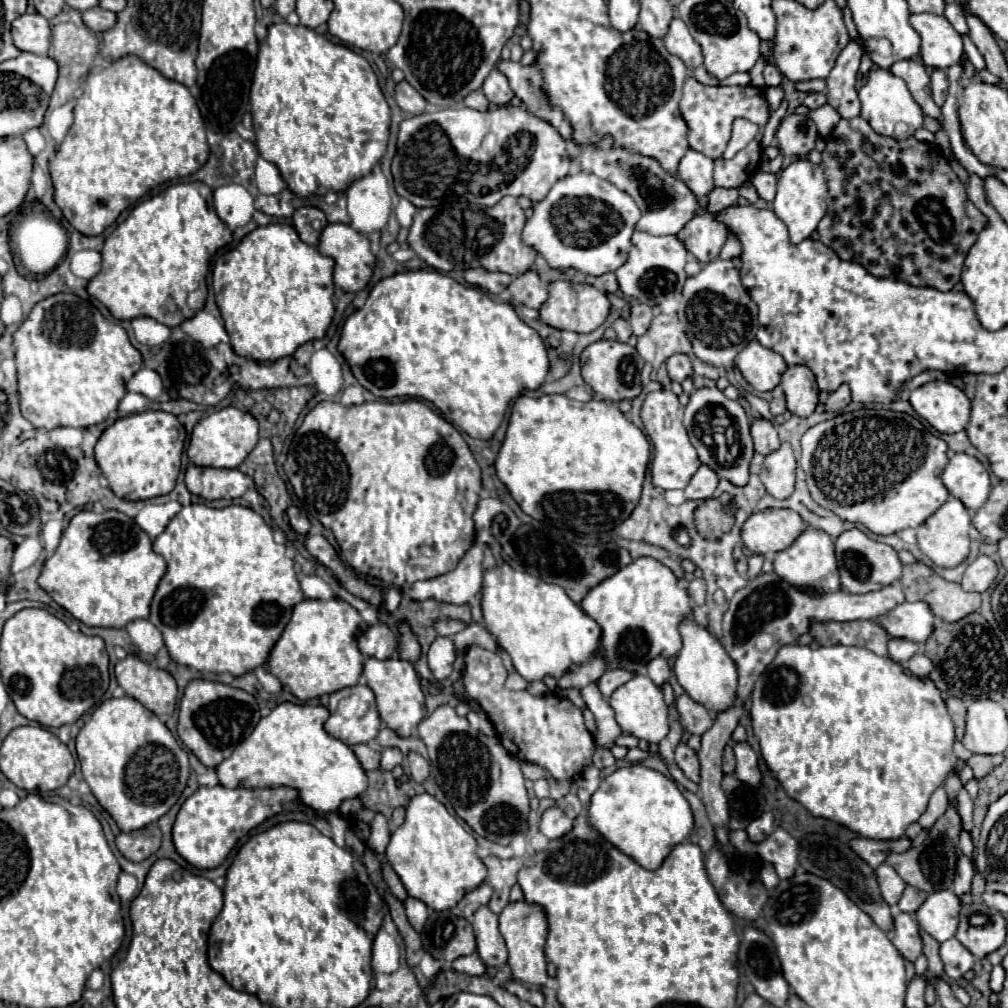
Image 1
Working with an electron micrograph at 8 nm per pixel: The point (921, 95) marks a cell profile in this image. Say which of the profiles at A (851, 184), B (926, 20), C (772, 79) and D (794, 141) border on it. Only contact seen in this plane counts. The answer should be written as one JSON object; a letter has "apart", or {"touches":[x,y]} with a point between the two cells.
{"A":"apart","B":{"touches":[922,63]},"C":"apart","D":"apart"}

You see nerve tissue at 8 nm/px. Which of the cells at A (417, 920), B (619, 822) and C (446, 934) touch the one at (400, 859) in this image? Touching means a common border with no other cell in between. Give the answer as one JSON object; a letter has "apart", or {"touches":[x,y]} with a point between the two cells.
{"A":{"touches":[420,901]},"B":"apart","C":{"touches":[439,911]}}

